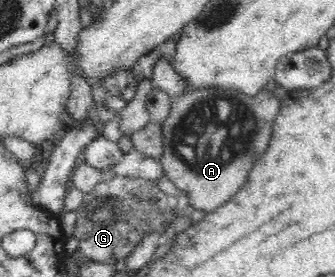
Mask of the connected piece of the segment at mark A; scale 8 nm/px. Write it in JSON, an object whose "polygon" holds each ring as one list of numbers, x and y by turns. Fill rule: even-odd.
{"polygon":[[234,89,188,90,172,103,168,119,161,127,165,146,161,155,164,175,169,177,180,194,181,191,189,194,189,204,193,209,208,213,223,206,243,186,254,161,266,151,272,135,273,121,280,106,281,100,266,89,254,96]]}

